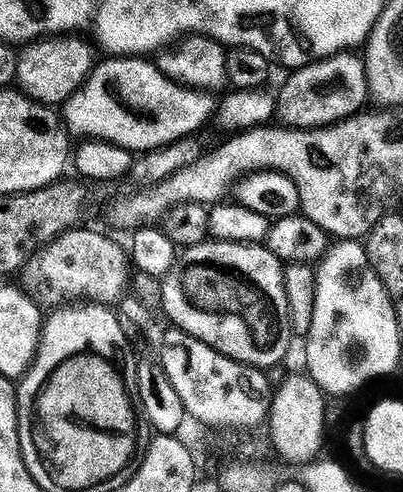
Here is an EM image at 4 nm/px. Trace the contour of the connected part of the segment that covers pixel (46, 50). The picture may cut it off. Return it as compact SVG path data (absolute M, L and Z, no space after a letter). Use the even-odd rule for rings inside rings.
M39 40L29 44L17 56L16 85L20 93L50 108L64 107L71 96L85 85L93 72L95 57L94 47L87 46L83 40ZM81 41L81 42L77 42Z

